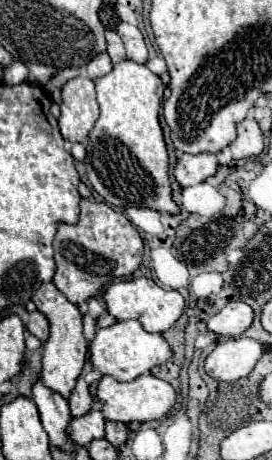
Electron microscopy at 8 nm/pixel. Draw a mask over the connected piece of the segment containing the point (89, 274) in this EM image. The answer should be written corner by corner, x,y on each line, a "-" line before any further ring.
82,199
80,209
80,221
76,225
60,223
54,237
54,285
74,305
98,295
112,279
132,275
140,267
144,253
140,233
122,213
114,211
106,203
96,203
90,199

